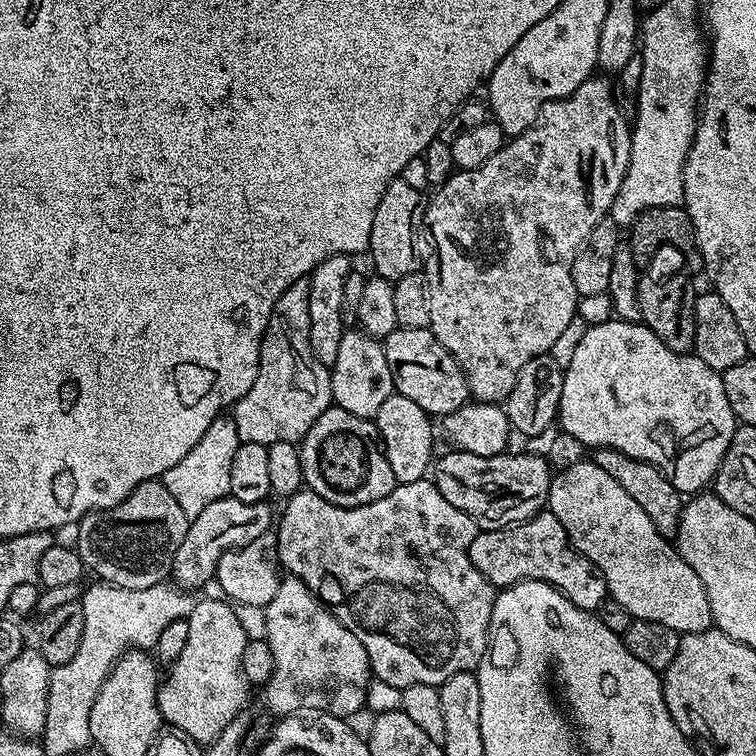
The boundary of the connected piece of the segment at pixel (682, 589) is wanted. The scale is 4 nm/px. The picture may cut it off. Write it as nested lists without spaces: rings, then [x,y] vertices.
[[[591,458],[580,460],[570,470],[556,472],[552,477],[552,485],[548,491],[547,511],[562,522],[568,535],[568,541],[575,546],[606,578],[608,595],[617,600],[632,615],[633,620],[646,622],[662,622],[662,626],[670,626],[670,630],[679,632],[704,632],[713,627],[710,614],[710,598],[706,598],[706,590],[702,582],[698,582],[698,574],[686,566],[673,541],[654,530],[654,522],[650,517],[602,466],[598,466]]]

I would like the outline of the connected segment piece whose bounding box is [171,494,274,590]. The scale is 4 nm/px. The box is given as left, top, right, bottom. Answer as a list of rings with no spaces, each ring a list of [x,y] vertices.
[[[229,494],[221,500],[210,502],[202,514],[191,517],[186,538],[182,538],[182,546],[178,546],[178,554],[172,563],[171,575],[175,583],[185,590],[200,588],[207,580],[209,583],[216,575],[218,558],[222,558],[224,552],[230,548],[240,548],[273,527],[274,512],[272,516],[268,507],[267,503],[238,502]]]

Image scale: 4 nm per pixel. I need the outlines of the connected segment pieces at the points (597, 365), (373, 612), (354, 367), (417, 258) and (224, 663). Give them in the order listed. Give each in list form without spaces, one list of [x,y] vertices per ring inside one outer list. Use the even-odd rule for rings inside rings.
[[[613,318],[585,327],[574,358],[564,368],[559,427],[578,438],[585,449],[613,448],[658,468],[682,494],[700,494],[713,483],[716,471],[734,438],[738,421],[726,398],[724,378],[694,354],[670,350],[642,322]]]
[[[425,478],[418,482],[409,484],[397,484],[386,498],[378,498],[369,504],[363,504],[357,508],[339,508],[330,502],[326,502],[318,494],[307,490],[301,490],[287,497],[284,513],[279,513],[278,523],[275,525],[276,545],[278,546],[278,558],[281,569],[287,575],[301,580],[310,591],[315,592],[323,604],[331,608],[333,614],[366,646],[368,655],[368,666],[371,675],[382,682],[390,682],[390,686],[398,686],[402,690],[414,686],[415,684],[440,685],[459,672],[475,672],[484,661],[485,654],[488,653],[488,627],[490,618],[494,610],[497,589],[476,569],[470,562],[470,542],[474,542],[477,534],[476,523],[470,514],[458,510],[458,506],[450,506],[446,498],[436,489],[435,483],[431,479]]]
[[[363,330],[355,331],[344,331],[342,342],[338,342],[338,358],[334,358],[330,365],[332,404],[342,410],[350,410],[350,414],[358,414],[358,418],[372,420],[382,402],[394,394],[392,375],[383,343]]]
[[[397,178],[386,186],[386,194],[382,194],[378,210],[374,210],[374,226],[370,226],[367,255],[372,256],[375,275],[395,282],[406,278],[406,274],[421,271],[422,252],[416,247],[422,244],[425,207],[425,193],[414,190],[404,180]]]
[[[197,599],[193,612],[186,617],[190,626],[190,638],[186,638],[186,647],[167,669],[168,677],[165,680],[163,677],[156,693],[161,721],[165,725],[182,730],[201,746],[207,746],[220,737],[222,730],[226,730],[226,726],[230,726],[230,722],[243,713],[240,711],[248,704],[250,690],[249,680],[240,669],[242,654],[250,639],[249,633],[244,633],[244,624],[236,617],[237,609],[227,599],[219,599]]]

